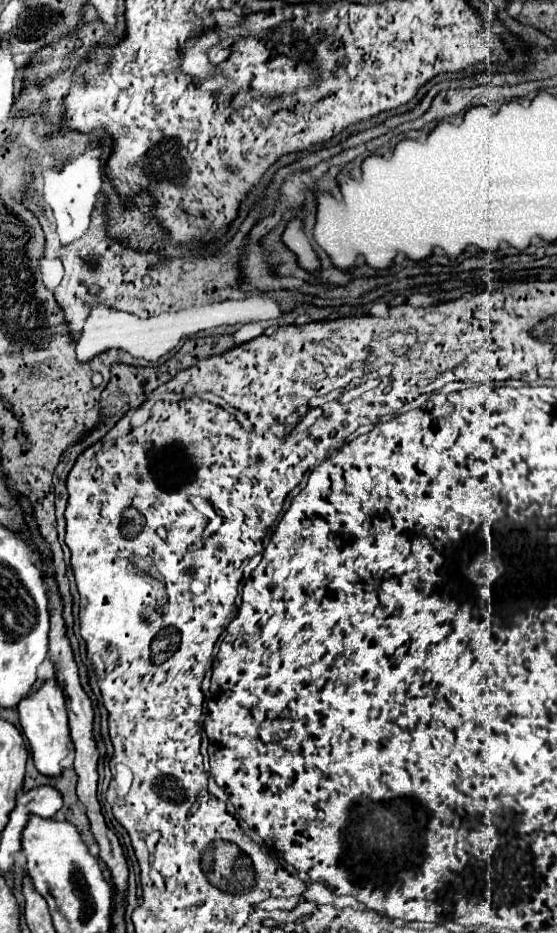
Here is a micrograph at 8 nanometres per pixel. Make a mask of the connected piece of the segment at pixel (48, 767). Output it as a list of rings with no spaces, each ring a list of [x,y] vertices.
[[[55,679],[45,681],[45,685],[37,691],[31,693],[27,699],[23,699],[17,707],[19,711],[19,723],[23,727],[23,733],[29,741],[33,763],[37,771],[45,777],[59,777],[63,767],[61,761],[71,753],[73,741],[69,735],[69,719],[67,719],[67,709],[65,709],[65,697],[61,687],[57,685]]]

